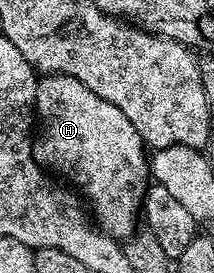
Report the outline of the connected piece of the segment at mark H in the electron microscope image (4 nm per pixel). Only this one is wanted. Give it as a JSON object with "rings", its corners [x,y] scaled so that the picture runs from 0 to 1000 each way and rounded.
{"rings":[[[220,271],[182,286],[159,399],[159,586],[257,645],[294,641],[313,674],[360,689],[453,828],[500,861],[556,883],[603,875],[650,828],[706,652],[692,542],[654,487],[636,487],[636,458],[542,385],[449,355],[430,326],[374,311],[327,275]]]}

